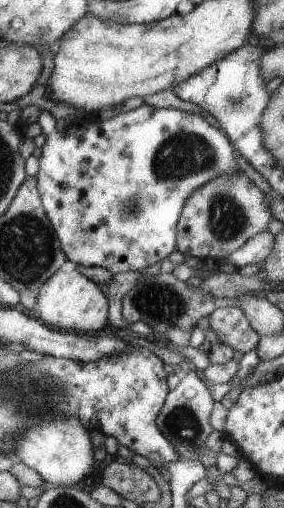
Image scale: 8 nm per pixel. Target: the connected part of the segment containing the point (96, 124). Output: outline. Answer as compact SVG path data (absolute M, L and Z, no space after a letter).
M145 105L138 109L133 109L129 113L121 113L113 119L100 121L100 111L82 113L76 122L73 122L66 131L59 132L56 129L56 119L49 111L43 110L38 122L41 125L41 131L44 136L44 146L39 159L39 170L36 174L38 190L40 198L48 215L49 221L53 226L54 233L60 239L62 250L69 261L73 261L77 266L99 266L109 270L113 275L119 272L140 272L148 268L150 265L155 265L157 261L169 257L175 248L177 237L177 222L179 216L191 192L204 183L210 182L221 174L232 174L233 172L241 172L237 168L235 161L235 153L231 148L230 139L223 131L216 129L210 125L201 115L188 113L182 110L173 108L155 108Z

